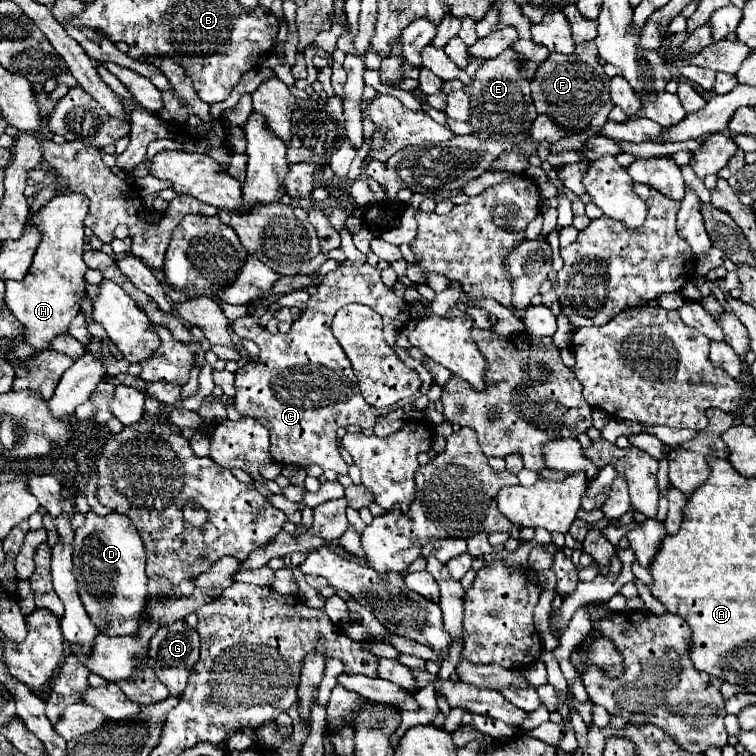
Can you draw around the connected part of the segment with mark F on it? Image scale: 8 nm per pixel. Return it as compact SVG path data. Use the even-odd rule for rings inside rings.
M594 42L578 44L572 56L564 56L560 52L550 54L546 64L538 68L534 80L530 82L534 106L538 108L540 114L552 116L552 120L556 120L566 128L584 130L586 126L590 126L592 116L600 110L600 106L606 104L606 100L610 100L608 94L610 78L604 74L602 66L598 64L596 54L598 50Z

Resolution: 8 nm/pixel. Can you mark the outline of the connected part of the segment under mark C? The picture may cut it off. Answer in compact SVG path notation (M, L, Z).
M352 264L338 266L324 276L318 292L310 296L306 310L286 334L278 332L270 336L256 316L244 316L232 322L232 328L240 338L252 340L260 348L258 362L244 364L236 372L236 396L232 398L232 406L240 412L240 416L252 416L270 430L270 456L278 464L302 468L318 464L324 470L348 474L348 464L336 444L336 430L348 424L372 430L376 424L374 418L392 412L392 406L378 409L364 402L352 366L342 346L330 332L334 314L352 302L366 304L382 316L384 338L388 344L394 344L398 328L406 322L404 316L410 316L410 304L398 298L380 280L378 268L370 264Z

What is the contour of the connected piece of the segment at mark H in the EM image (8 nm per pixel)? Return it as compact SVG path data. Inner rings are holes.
M76 192L56 194L38 212L34 212L28 224L40 230L42 240L36 248L28 276L24 276L24 280L20 282L6 282L6 306L26 328L26 342L38 352L46 350L56 334L68 332L68 324L80 312L80 298L86 290L84 272L88 270L88 266L82 260L86 214L88 200L86 196Z

